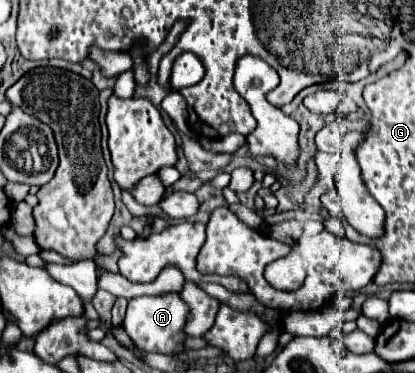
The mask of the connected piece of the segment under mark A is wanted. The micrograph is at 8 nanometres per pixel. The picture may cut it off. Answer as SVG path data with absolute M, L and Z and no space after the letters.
M164 293L162 297L138 297L138 299L130 299L128 301L128 309L126 309L126 317L122 321L122 327L126 329L126 333L130 335L130 339L144 351L148 353L162 353L162 355L178 355L178 353L186 353L188 347L184 345L186 341L186 317L188 317L186 303L180 299L180 293Z

